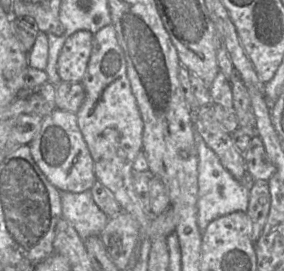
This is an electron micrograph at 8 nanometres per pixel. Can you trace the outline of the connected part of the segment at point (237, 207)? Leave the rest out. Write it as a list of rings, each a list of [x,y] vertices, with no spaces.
[[[196,130],[194,139],[198,157],[197,226],[202,234],[214,219],[237,211],[246,212],[249,202],[249,182],[235,179]]]

